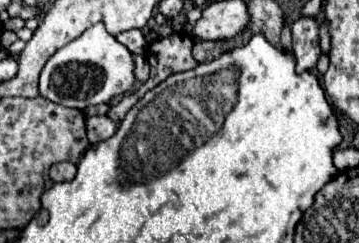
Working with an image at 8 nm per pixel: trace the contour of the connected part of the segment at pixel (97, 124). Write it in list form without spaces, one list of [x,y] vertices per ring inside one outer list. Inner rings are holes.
[[[107,115],[103,117],[87,117],[87,139],[89,143],[99,143],[109,139],[117,131],[117,123]]]

